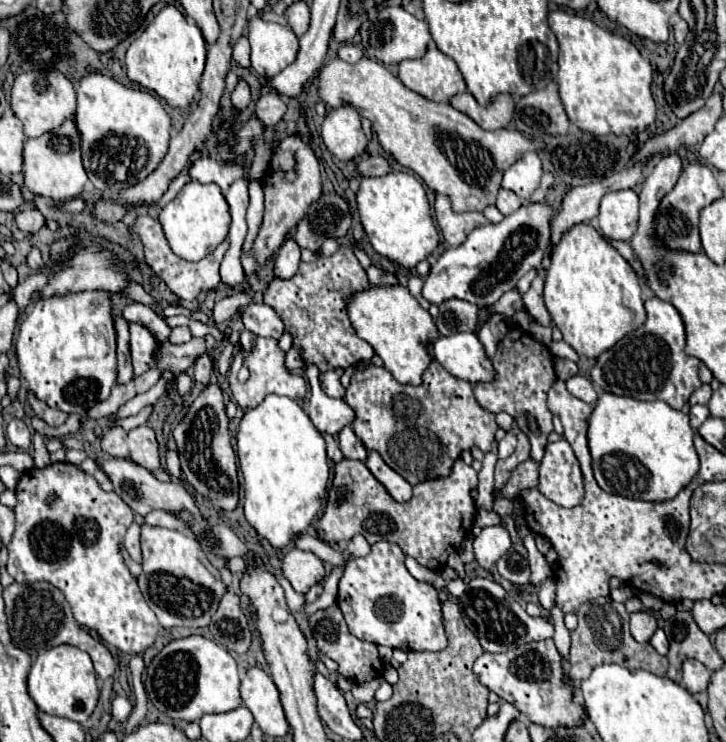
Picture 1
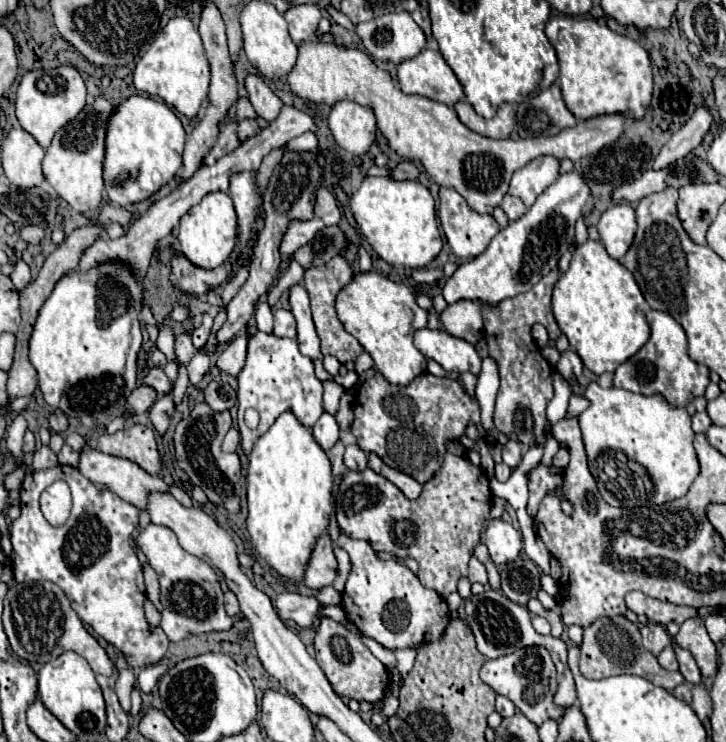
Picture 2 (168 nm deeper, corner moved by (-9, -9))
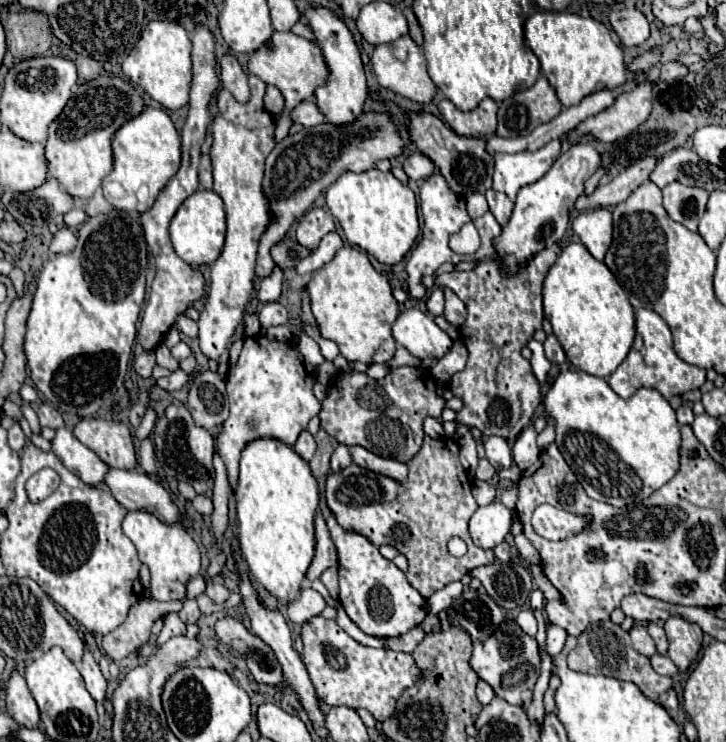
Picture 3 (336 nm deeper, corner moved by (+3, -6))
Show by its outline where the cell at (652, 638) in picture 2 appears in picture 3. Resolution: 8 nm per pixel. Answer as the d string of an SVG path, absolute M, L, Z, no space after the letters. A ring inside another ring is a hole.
M640 624L632 626L630 638L632 638L632 646L634 646L640 654L650 658L657 652L656 646L654 646L654 640L648 636L648 632L646 632L644 626L640 626Z

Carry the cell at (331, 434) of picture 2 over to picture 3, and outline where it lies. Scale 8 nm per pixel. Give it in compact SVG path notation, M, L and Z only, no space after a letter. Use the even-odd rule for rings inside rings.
M304 430L304 432L298 436L298 440L296 440L296 444L294 444L294 452L296 452L300 458L304 458L306 462L310 462L310 458L314 456L314 452L316 452L316 442L314 442L314 438L310 436L308 430Z

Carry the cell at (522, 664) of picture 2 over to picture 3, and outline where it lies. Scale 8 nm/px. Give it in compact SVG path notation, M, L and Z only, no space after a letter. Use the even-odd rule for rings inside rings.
M504 620L496 632L484 642L474 642L474 654L470 658L474 672L486 680L494 692L510 704L528 704L532 700L534 684L540 676L540 652L536 638L530 638L514 620Z

